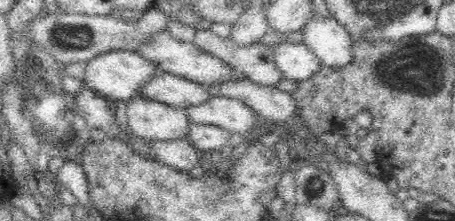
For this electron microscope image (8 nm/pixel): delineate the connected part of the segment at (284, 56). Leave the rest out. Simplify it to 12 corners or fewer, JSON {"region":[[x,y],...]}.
{"region":[[281,41],[272,51],[282,77],[313,77],[319,58],[302,42]]}

